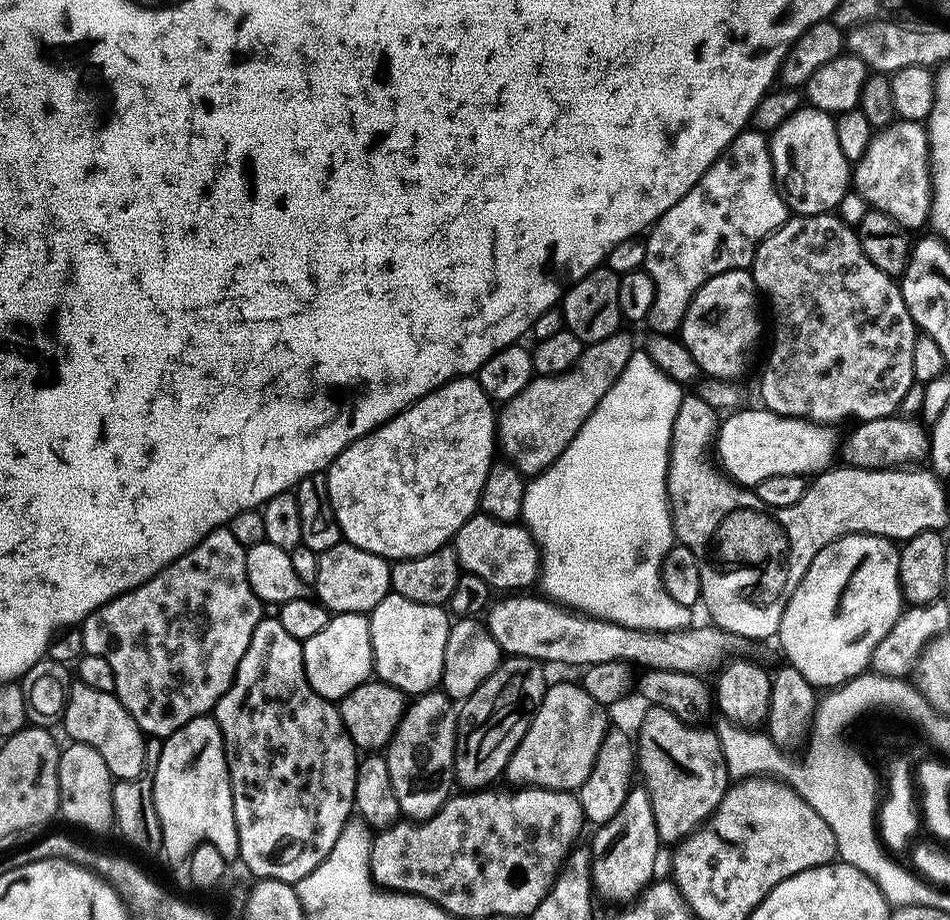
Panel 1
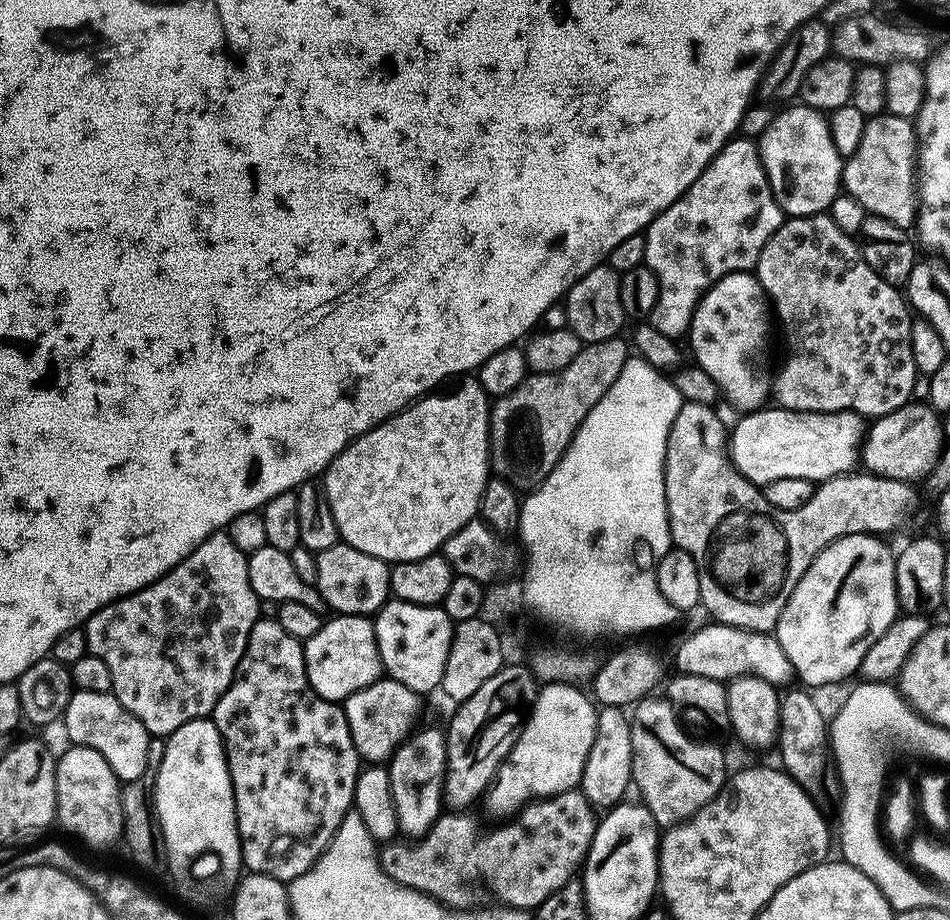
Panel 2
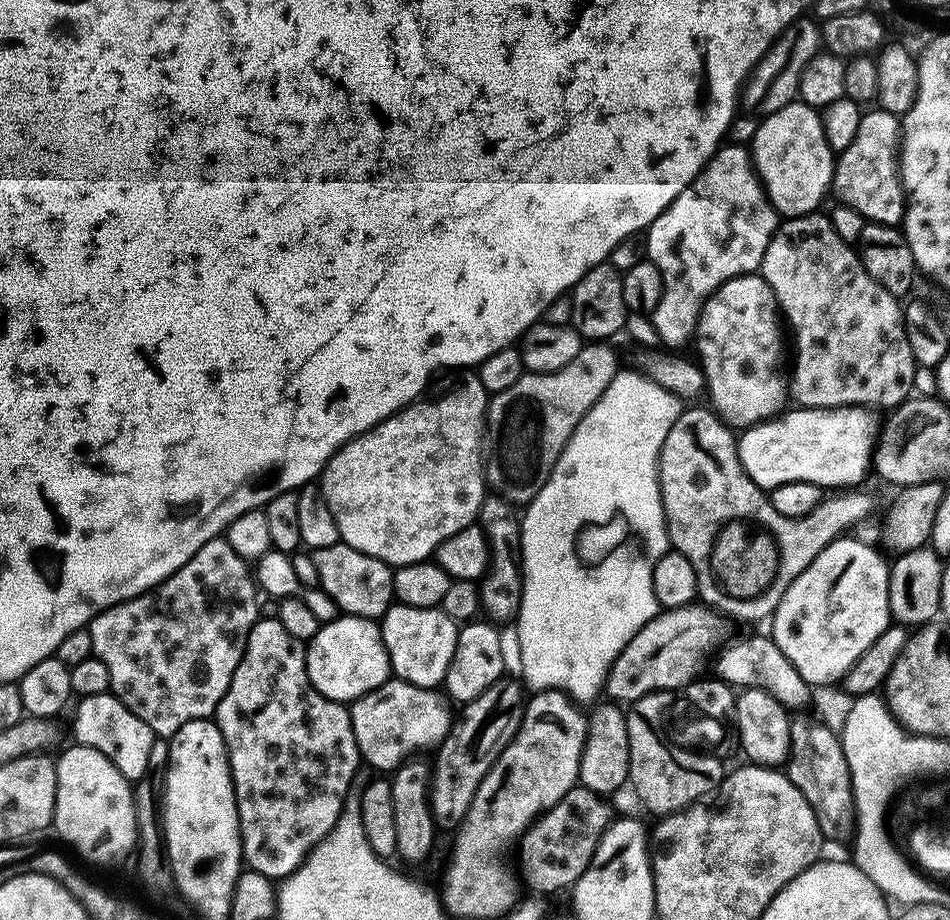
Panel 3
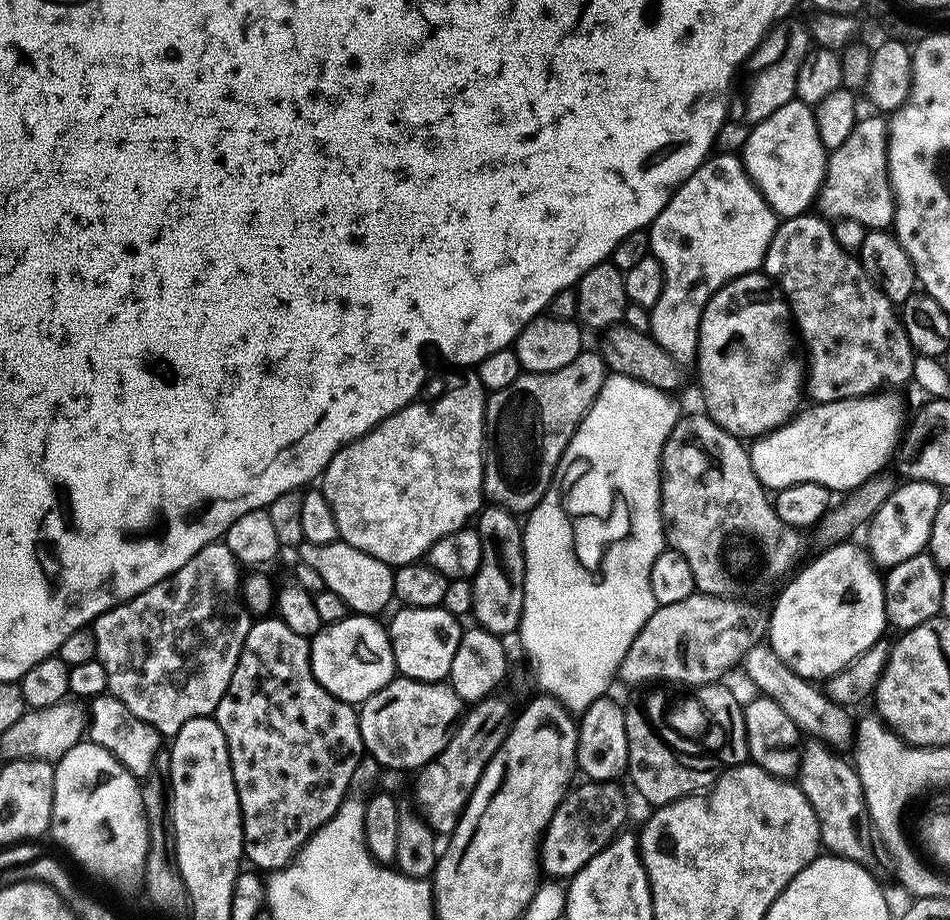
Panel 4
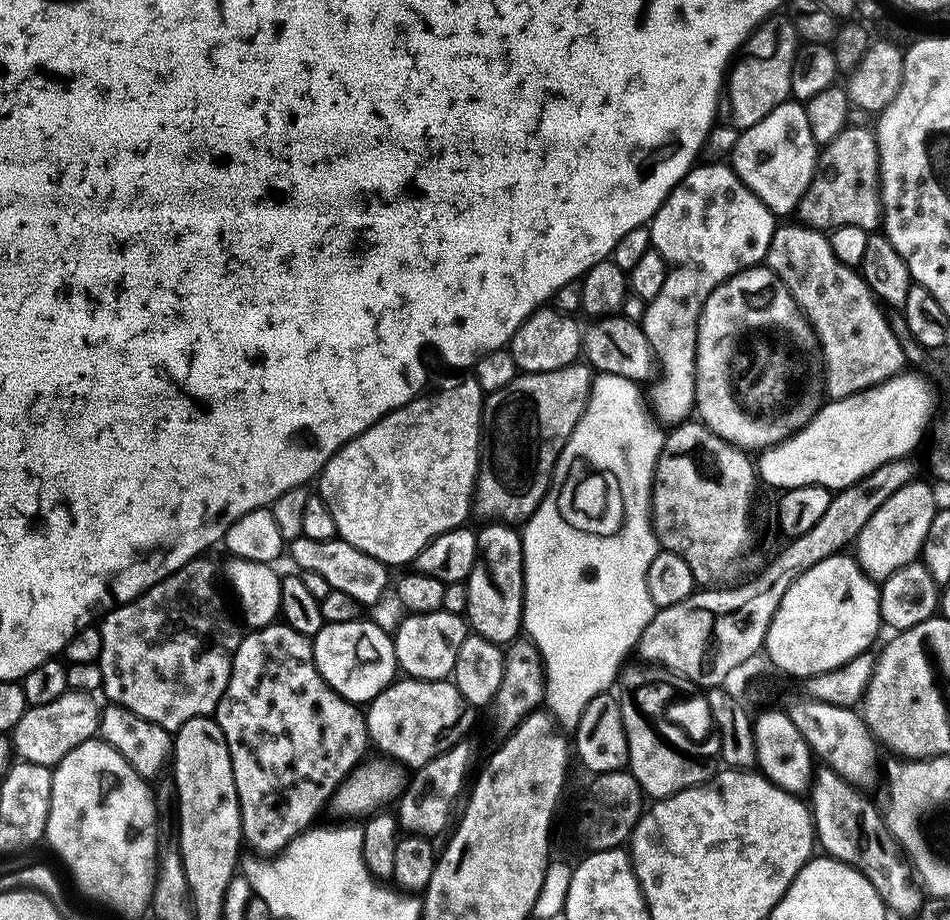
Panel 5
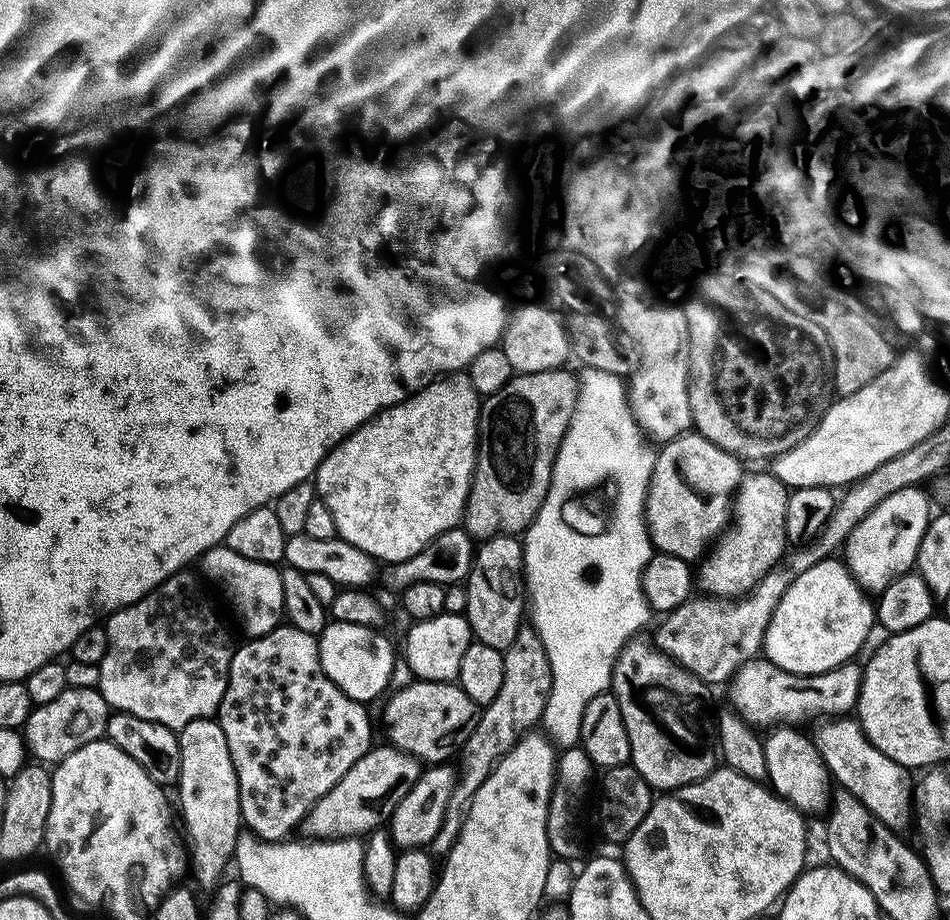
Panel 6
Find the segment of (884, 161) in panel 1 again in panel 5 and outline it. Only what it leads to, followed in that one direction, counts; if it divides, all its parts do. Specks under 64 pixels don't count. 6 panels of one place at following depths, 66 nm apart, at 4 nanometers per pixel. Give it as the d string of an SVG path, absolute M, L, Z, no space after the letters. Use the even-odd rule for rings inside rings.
M846 126L835 139L823 145L822 151L819 153L818 164L822 171L813 179L812 186L805 195L808 200L803 197L800 200L804 203L804 214L799 219L802 221L805 216L808 216L803 223L806 225L808 221L812 220L812 223L808 226L810 228L829 230L828 228L848 227L872 228L868 230L876 230L881 227L880 204L882 208L882 192L880 189L880 169L882 167L882 159L880 160L880 156L882 157L882 149L871 127L852 127Z

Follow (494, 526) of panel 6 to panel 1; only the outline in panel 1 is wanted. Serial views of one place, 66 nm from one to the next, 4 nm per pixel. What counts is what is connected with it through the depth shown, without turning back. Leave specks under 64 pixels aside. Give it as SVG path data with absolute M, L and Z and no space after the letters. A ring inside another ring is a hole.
M618 330L610 338L587 345L570 370L557 376L536 376L514 398L503 401L496 417L496 438L499 451L504 451L503 459L525 478L545 472L570 446L598 402L606 398L606 390L618 382L618 374L626 370L633 351L631 338Z

